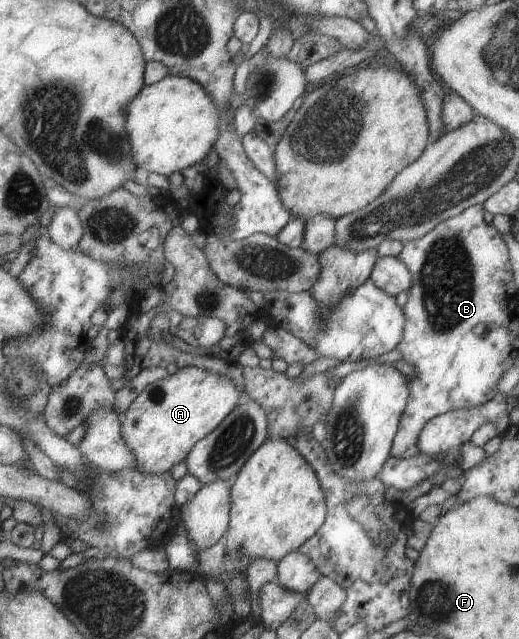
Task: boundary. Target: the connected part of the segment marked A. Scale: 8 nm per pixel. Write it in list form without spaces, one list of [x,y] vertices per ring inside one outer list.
[[[184,367],[174,374],[147,384],[125,409],[119,433],[134,455],[138,472],[161,475],[177,462],[185,460],[188,451],[244,398],[225,375],[212,374],[196,367]]]

